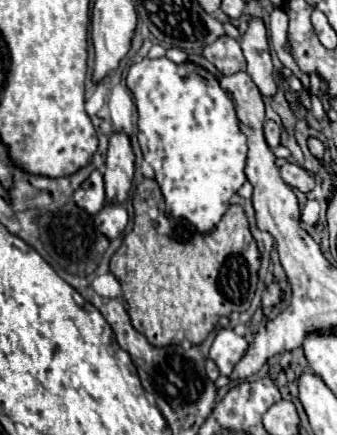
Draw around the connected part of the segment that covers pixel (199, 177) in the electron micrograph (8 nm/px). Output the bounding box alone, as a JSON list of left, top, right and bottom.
[127,59,247,233]

